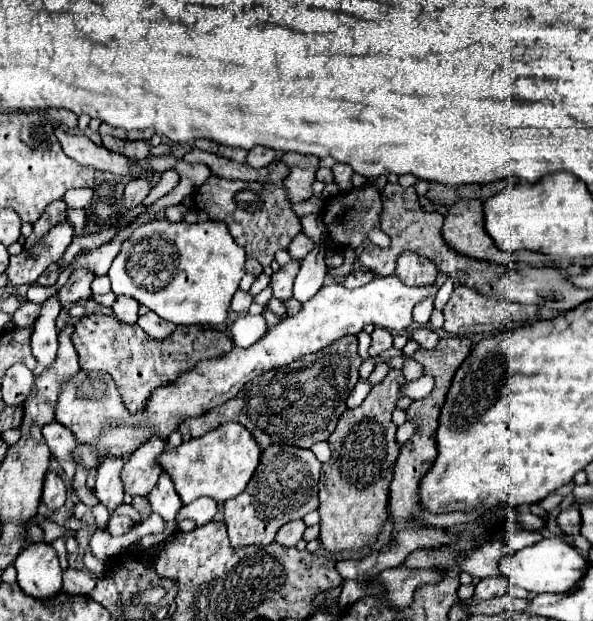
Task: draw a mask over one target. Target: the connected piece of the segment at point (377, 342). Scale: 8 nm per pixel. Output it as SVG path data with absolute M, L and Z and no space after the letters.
M376 328L372 332L372 344L370 344L370 356L380 356L382 352L392 348L392 334L384 328Z

